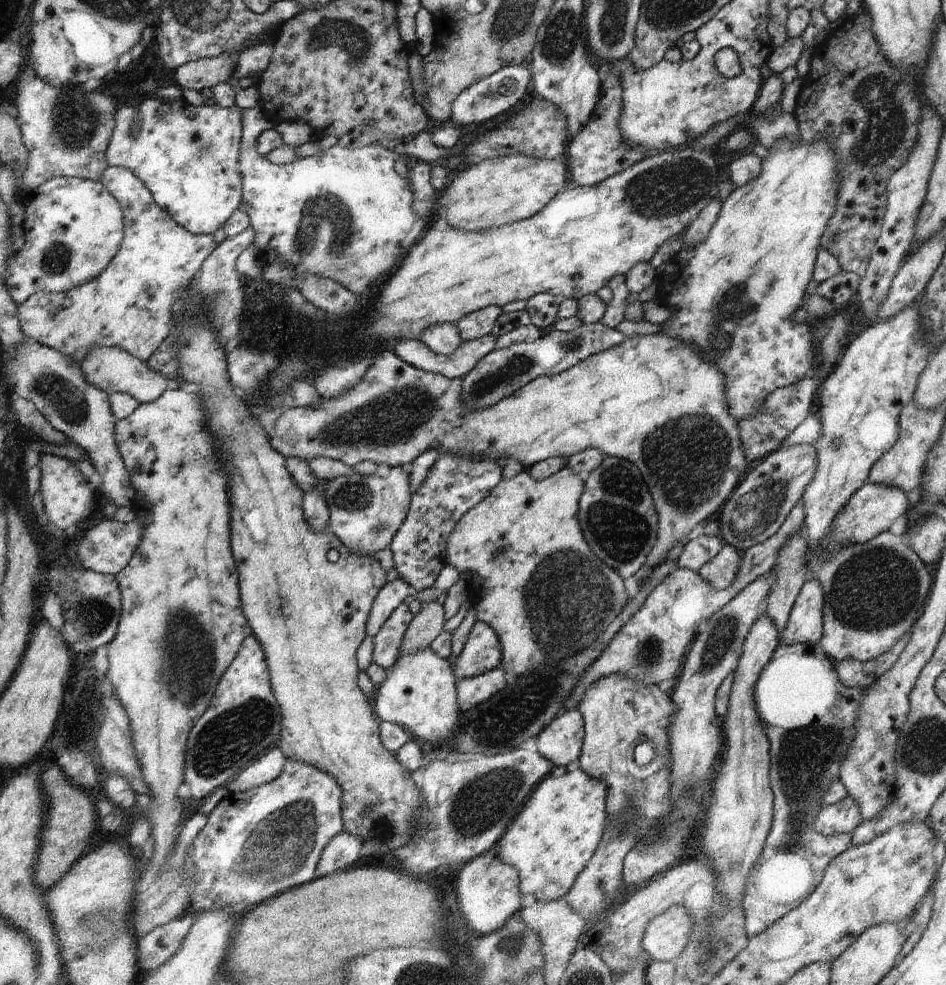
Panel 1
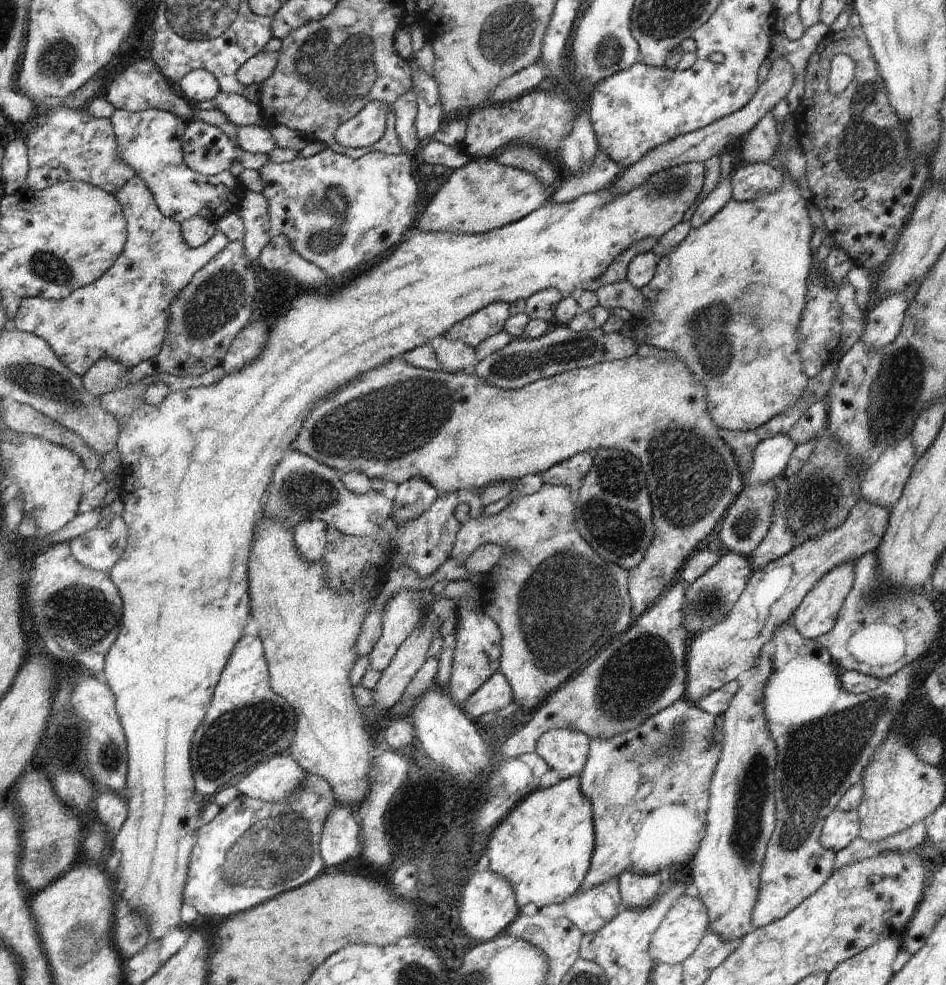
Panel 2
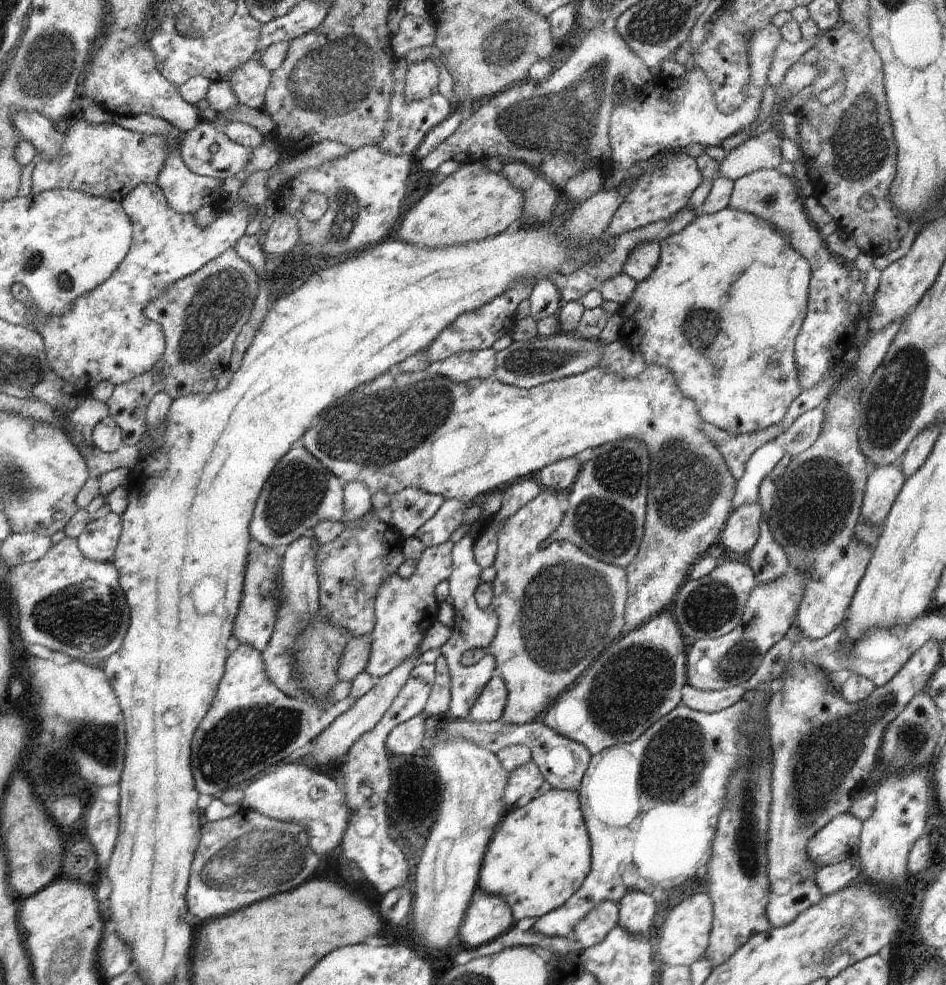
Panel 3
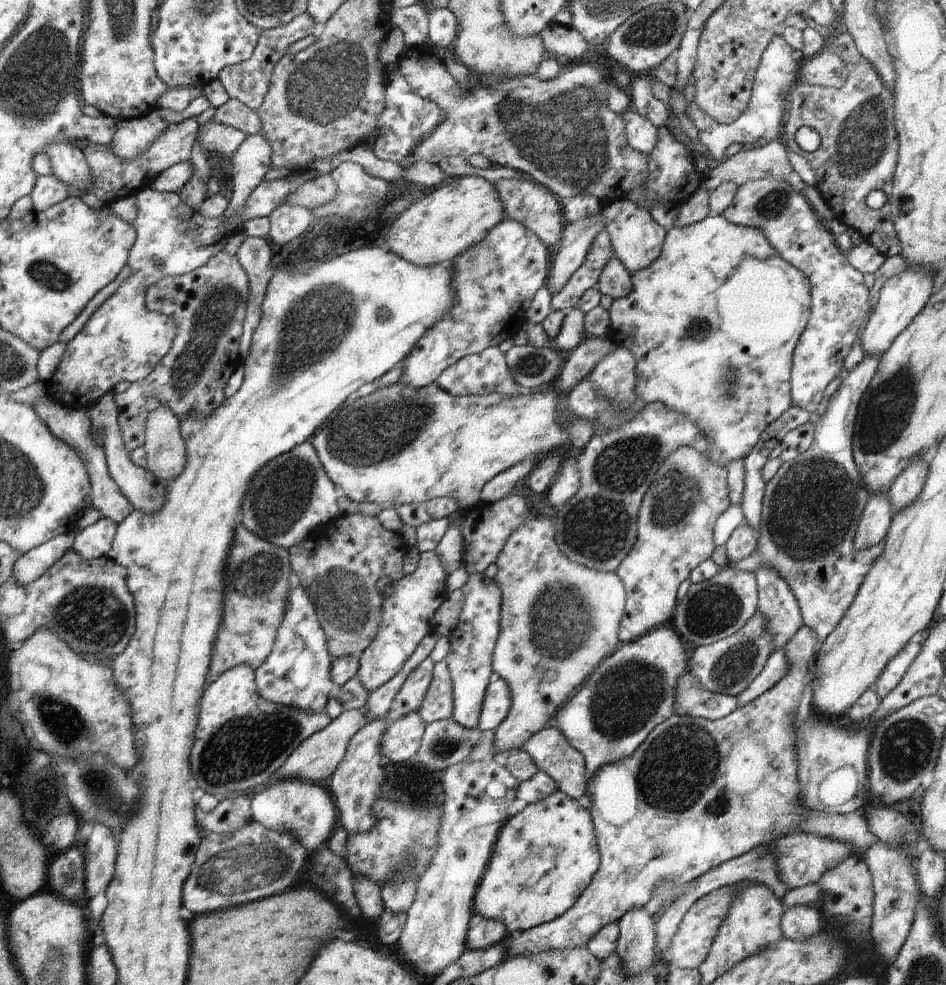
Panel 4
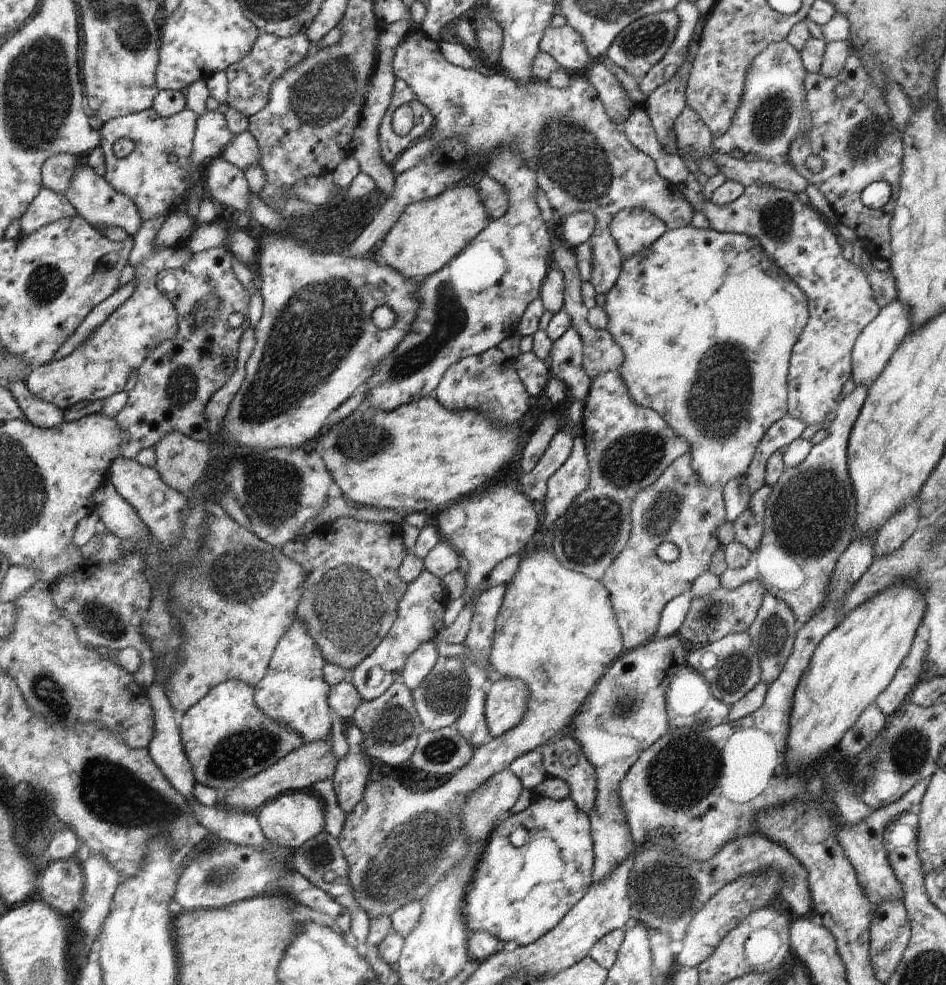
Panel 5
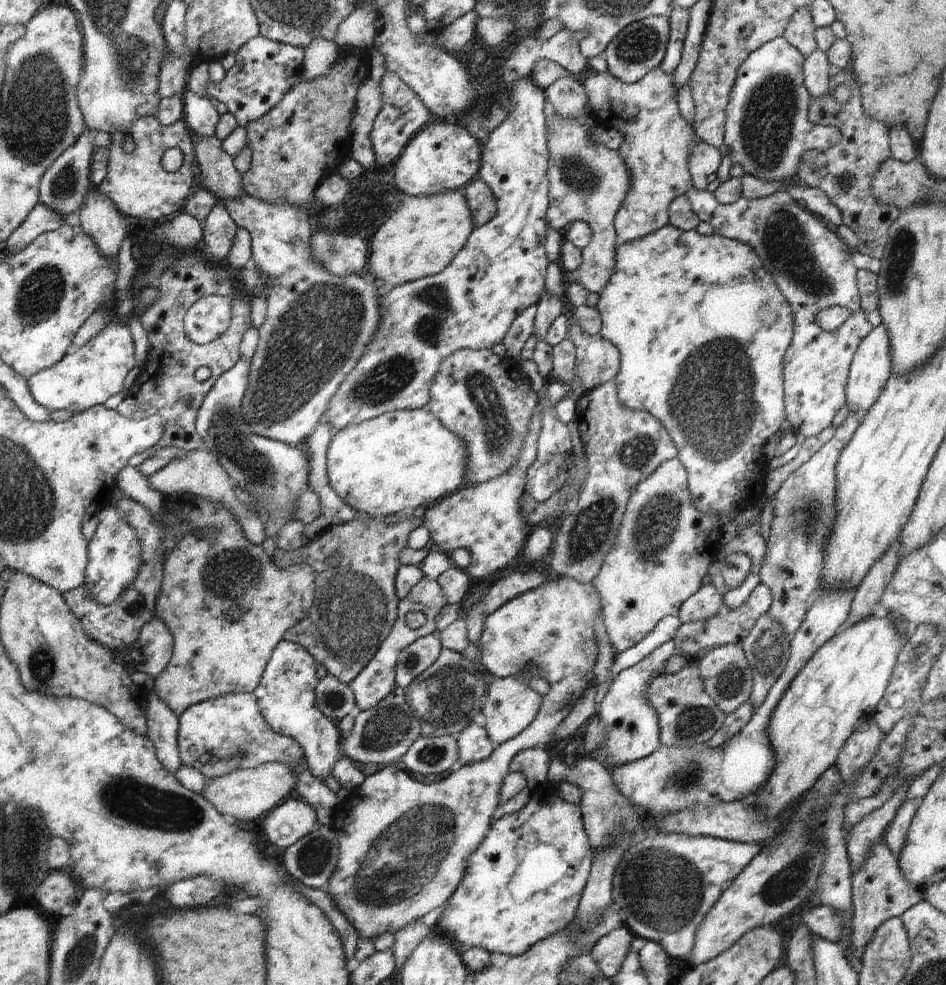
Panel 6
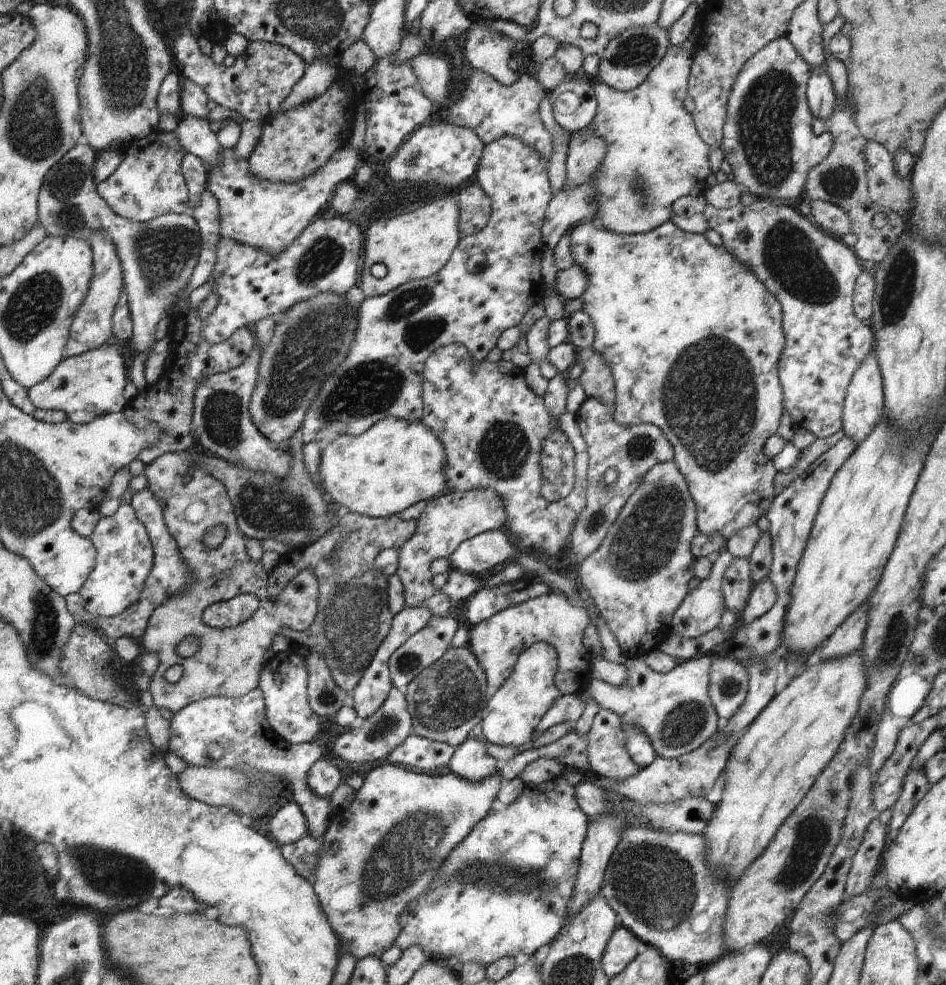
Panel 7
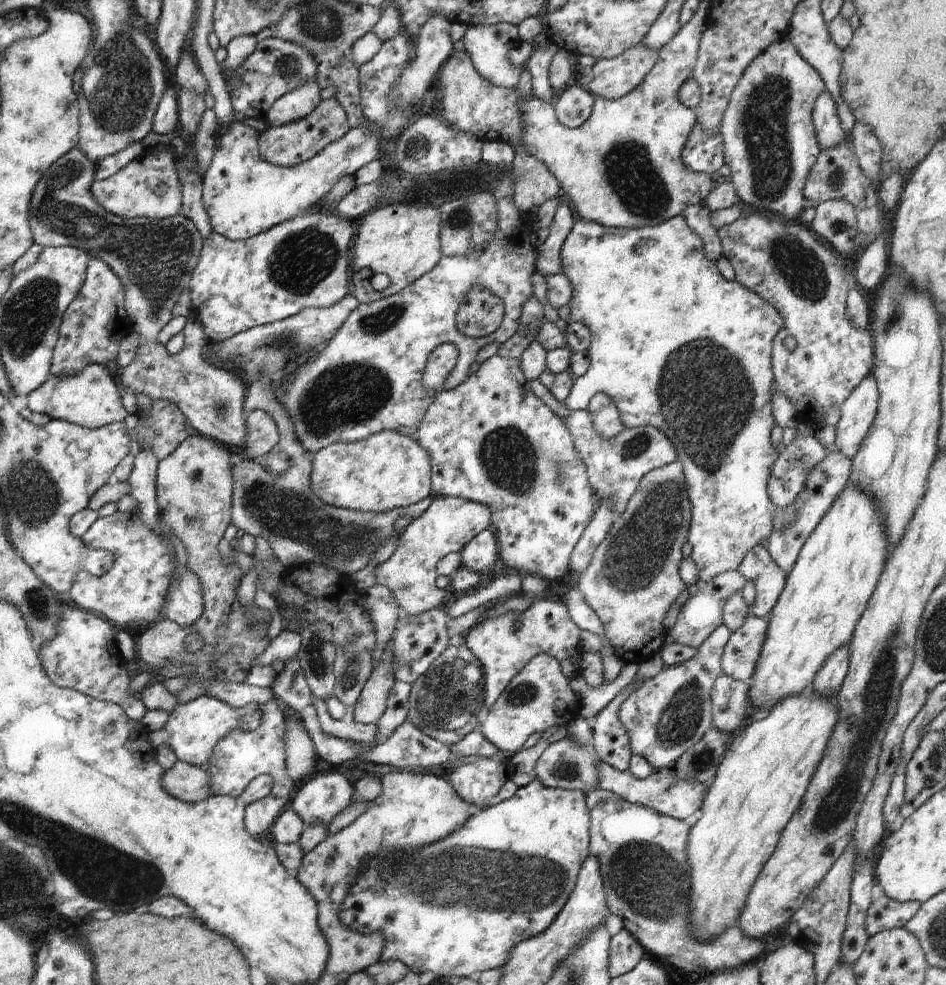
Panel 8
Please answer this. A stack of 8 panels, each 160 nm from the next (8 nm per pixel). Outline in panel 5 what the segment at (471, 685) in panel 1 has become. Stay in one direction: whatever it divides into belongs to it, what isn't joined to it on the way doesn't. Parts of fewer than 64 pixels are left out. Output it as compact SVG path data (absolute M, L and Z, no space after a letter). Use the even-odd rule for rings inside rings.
M504 679L492 683L485 698L485 719L490 738L514 728L527 709L529 692L518 679Z

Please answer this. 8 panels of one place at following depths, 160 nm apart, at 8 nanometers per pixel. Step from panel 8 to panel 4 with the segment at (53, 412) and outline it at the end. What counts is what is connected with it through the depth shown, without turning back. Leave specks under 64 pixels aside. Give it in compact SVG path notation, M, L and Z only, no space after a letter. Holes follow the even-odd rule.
M146 188L135 197L137 217L132 225L136 238L127 260L134 273L67 343L53 377L44 382L45 392L51 399L73 409L91 407L101 396L112 393L118 382L140 381L156 368L171 349L177 326L163 314L147 309L147 288L164 277L185 275L201 267L212 255L224 250L234 232L228 235L221 217L205 219L186 206L177 193Z

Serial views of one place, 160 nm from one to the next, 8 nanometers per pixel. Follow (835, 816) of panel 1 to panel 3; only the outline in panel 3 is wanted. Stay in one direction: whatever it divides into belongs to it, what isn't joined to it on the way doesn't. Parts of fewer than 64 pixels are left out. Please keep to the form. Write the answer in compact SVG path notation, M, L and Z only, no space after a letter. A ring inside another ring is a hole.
M849 812L833 818L807 842L807 857L821 869L856 855L860 846L862 823Z

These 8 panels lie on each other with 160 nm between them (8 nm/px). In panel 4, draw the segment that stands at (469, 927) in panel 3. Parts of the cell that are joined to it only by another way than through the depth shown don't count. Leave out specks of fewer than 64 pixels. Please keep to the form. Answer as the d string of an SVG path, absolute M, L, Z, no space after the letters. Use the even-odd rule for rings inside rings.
M476 912L471 915L471 920L468 936L466 936L470 950L490 948L504 941L509 935L502 921L481 917Z

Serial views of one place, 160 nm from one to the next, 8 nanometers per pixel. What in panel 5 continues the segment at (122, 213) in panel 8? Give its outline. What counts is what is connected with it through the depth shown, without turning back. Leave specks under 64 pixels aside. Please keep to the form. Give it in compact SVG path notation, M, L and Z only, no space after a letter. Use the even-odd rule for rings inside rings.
M193 104L170 118L161 118L152 108L109 120L99 130L101 138L100 147L105 156L106 167L102 177L106 179L106 182L114 190L117 190L120 194L123 194L134 202L142 221L157 219L163 215L168 216L170 212L178 210L178 206L185 202L190 186L190 178L192 178L192 174L196 170L196 167L193 167L193 162L191 161L196 117ZM119 138L130 138L134 142L133 152L123 159L118 159L112 152L112 146L114 146L114 142ZM170 154L176 154L178 156L177 163L172 164L168 161Z

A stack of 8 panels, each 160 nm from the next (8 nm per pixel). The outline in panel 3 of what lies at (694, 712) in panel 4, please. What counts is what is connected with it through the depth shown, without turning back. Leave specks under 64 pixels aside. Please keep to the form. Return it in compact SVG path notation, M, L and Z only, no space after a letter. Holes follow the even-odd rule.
M686 684L681 688L681 704L703 713L717 713L729 709L747 694L746 689L740 685L718 691L703 691Z

